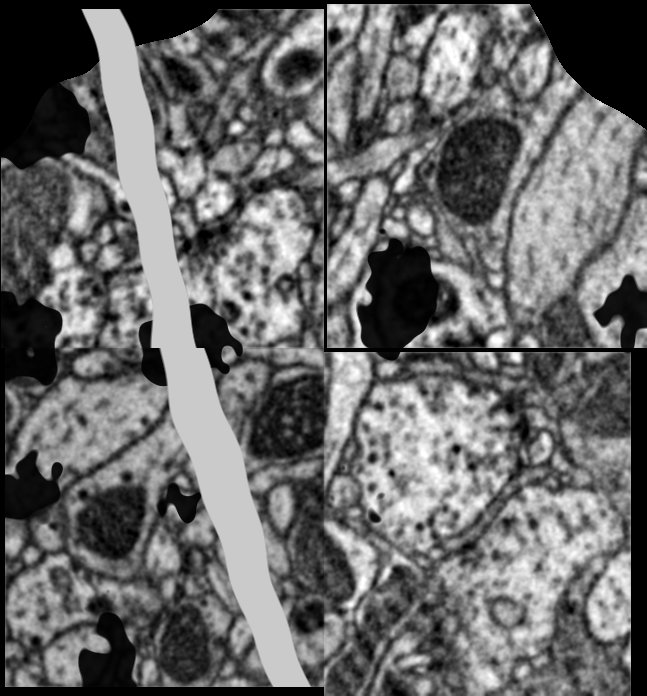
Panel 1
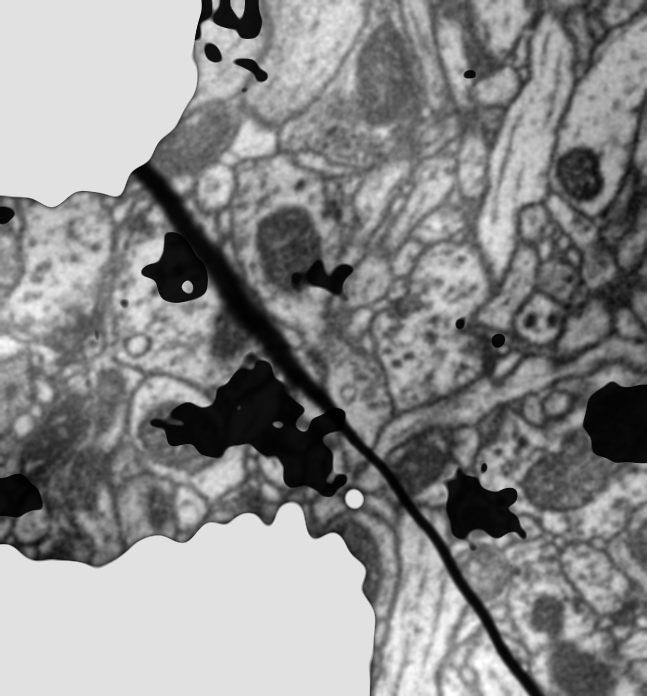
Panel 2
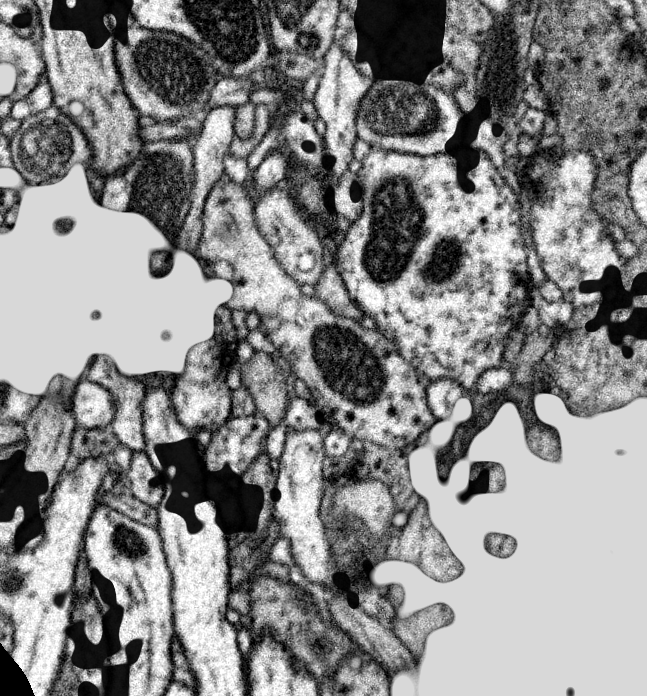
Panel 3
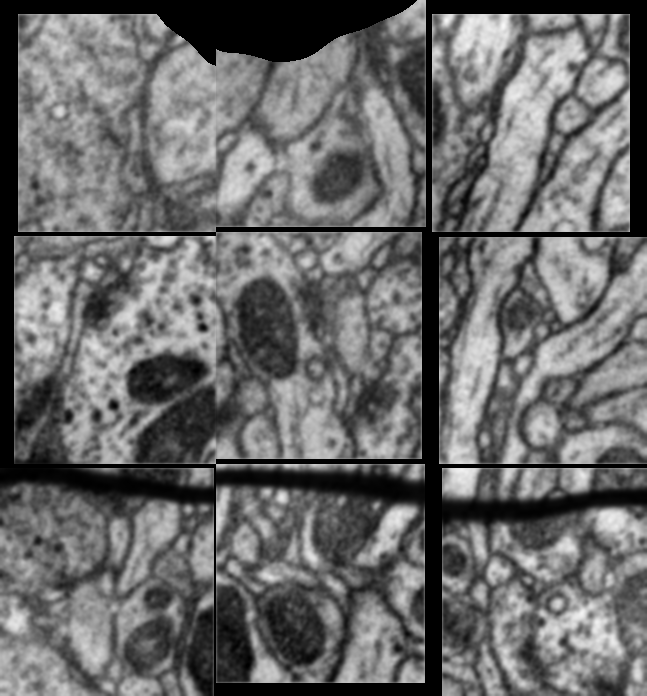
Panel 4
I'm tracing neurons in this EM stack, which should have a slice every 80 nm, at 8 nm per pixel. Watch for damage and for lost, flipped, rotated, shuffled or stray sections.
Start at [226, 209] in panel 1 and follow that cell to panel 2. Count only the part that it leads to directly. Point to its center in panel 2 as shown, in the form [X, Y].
[540, 320]

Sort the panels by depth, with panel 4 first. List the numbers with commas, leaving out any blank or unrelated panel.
4, 3, 2, 1

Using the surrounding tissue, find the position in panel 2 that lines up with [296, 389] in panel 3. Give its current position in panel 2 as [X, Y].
[347, 254]

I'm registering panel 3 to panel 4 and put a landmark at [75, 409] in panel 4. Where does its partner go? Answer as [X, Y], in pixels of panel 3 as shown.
[503, 199]

